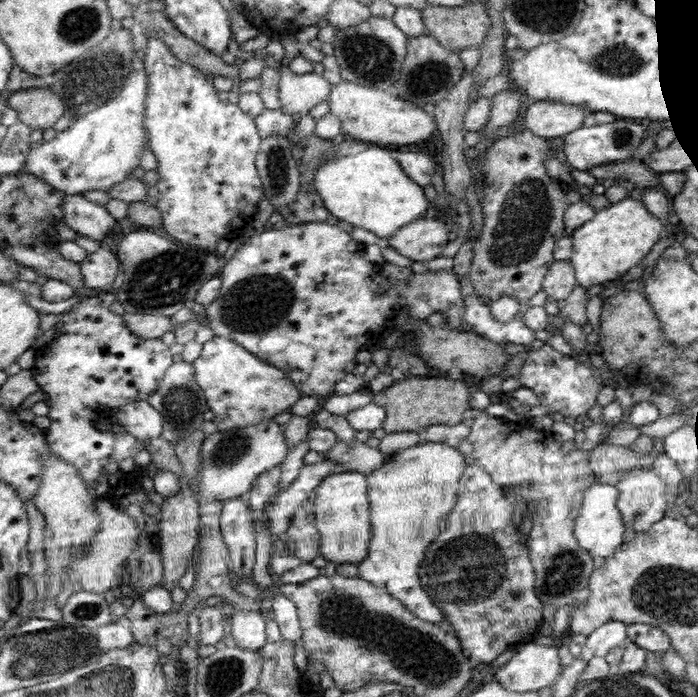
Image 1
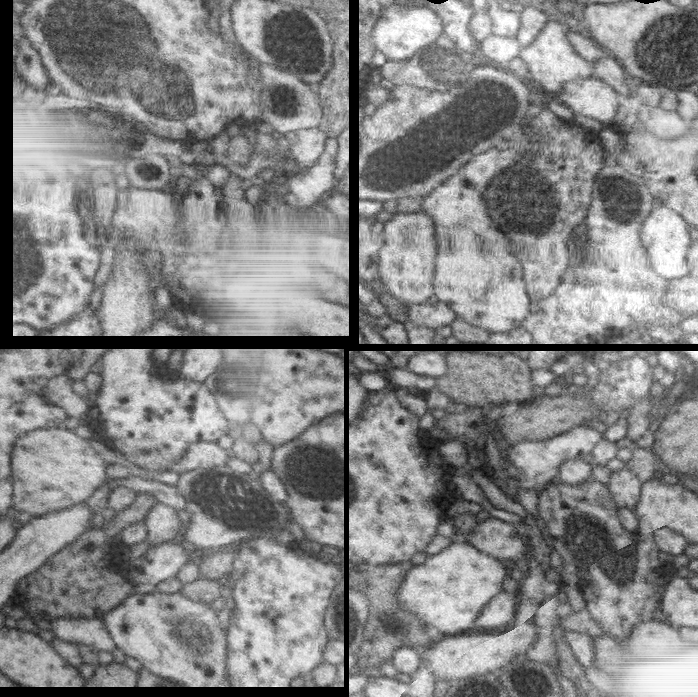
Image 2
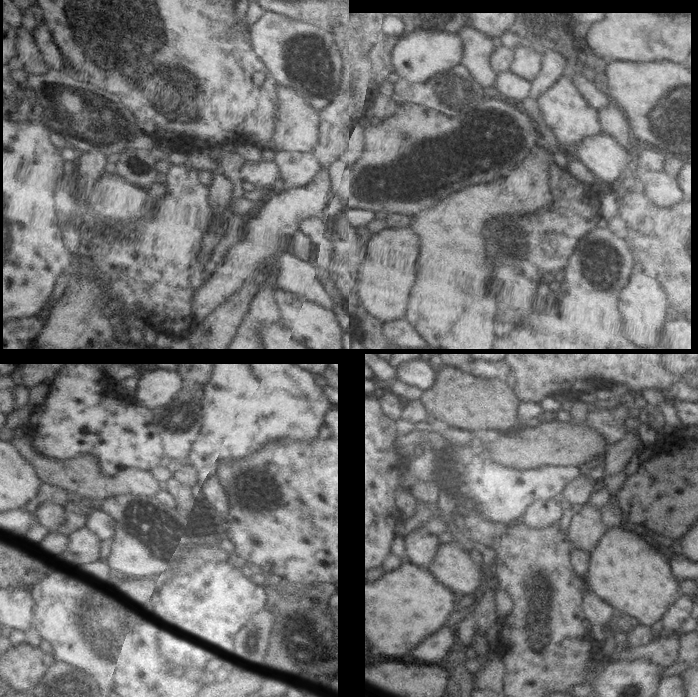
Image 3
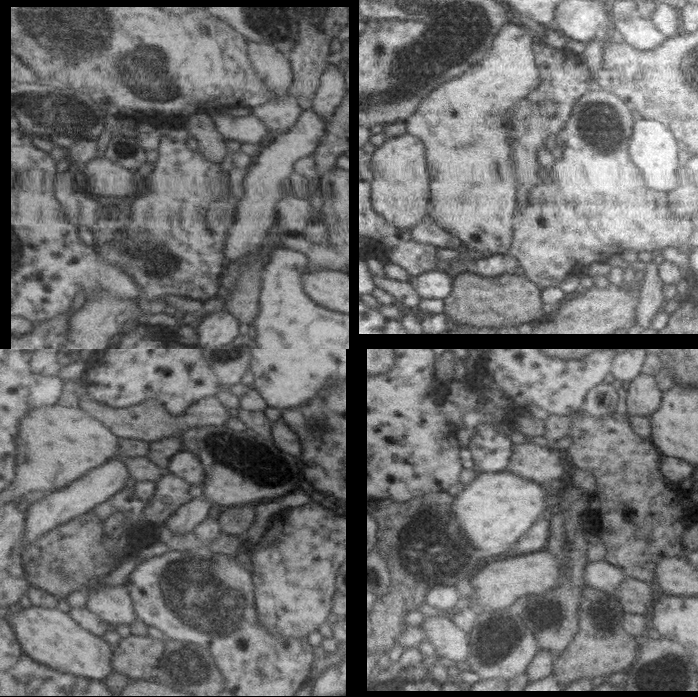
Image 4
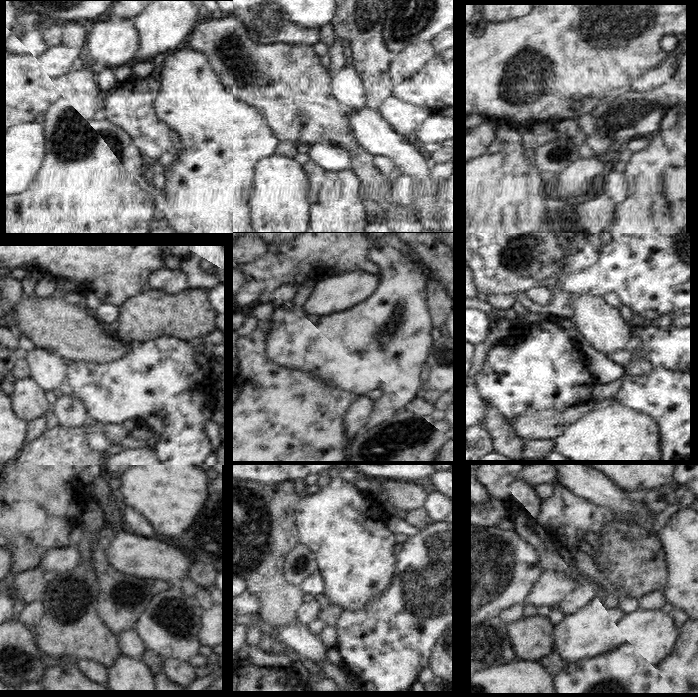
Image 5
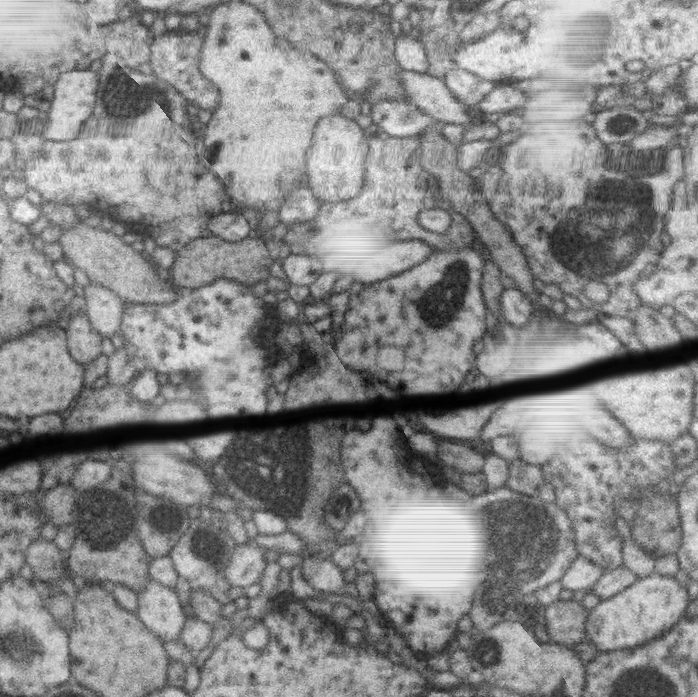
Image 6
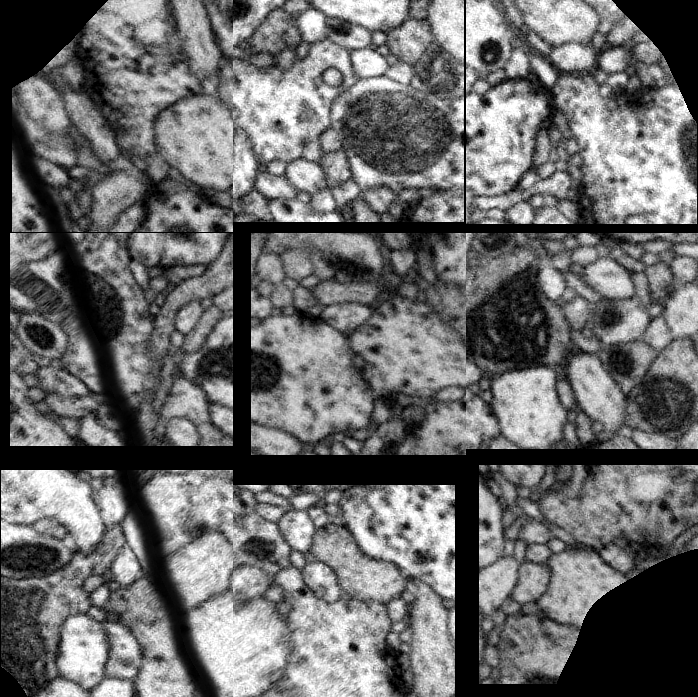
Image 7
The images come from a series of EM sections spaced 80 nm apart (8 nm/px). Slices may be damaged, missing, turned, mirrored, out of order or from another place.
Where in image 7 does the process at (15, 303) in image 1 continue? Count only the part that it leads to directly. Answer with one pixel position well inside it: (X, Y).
(198, 136)

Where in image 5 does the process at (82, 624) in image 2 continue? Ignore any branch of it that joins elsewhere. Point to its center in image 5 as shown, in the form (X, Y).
(550, 589)

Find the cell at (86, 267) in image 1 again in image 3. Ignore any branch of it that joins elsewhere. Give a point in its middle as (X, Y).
(84, 547)

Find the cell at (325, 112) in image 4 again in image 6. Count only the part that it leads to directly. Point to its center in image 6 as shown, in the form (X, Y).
(407, 53)

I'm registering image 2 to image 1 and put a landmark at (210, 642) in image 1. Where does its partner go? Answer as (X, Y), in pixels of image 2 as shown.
(269, 135)

